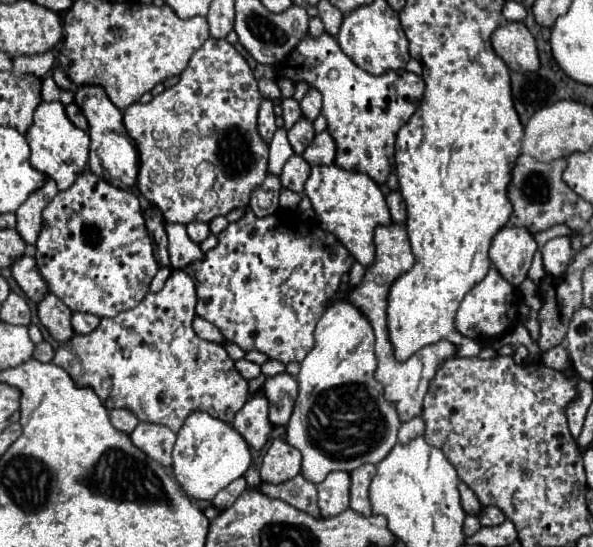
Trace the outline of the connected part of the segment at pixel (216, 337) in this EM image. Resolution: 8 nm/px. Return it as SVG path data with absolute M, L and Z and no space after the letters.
M195 316L195 318L193 318L193 330L195 330L201 338L205 338L205 340L209 340L209 342L215 342L215 344L223 344L223 342L225 342L225 338L223 338L221 332L217 330L217 326L213 326L211 322L205 322L205 318L201 318L201 316Z

